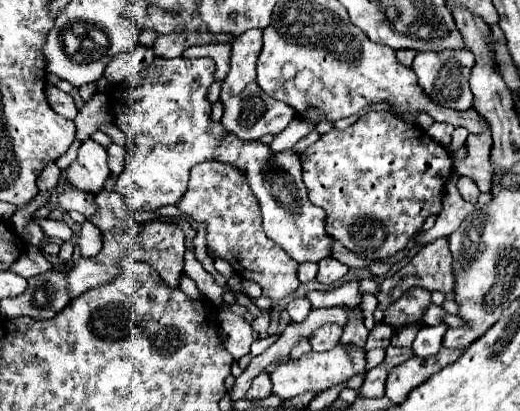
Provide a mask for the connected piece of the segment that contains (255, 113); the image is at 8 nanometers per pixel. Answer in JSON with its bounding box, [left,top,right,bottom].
[219,29,297,141]

